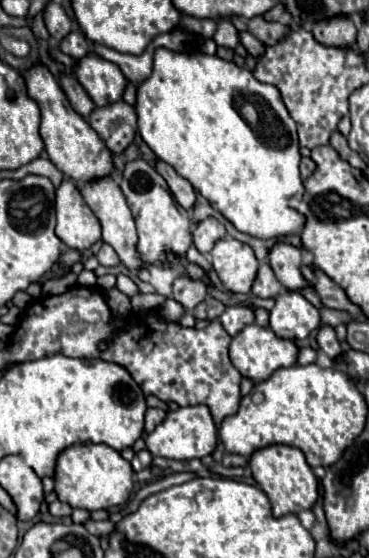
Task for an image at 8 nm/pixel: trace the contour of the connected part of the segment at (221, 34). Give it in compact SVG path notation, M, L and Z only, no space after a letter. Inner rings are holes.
M219 20L213 40L217 42L217 46L237 48L239 46L239 30L229 20Z

